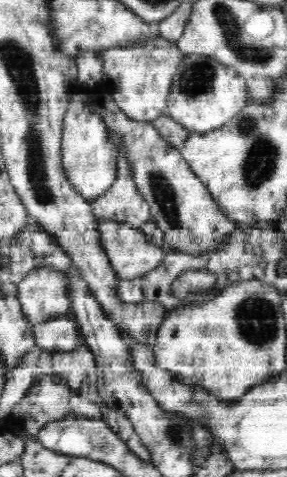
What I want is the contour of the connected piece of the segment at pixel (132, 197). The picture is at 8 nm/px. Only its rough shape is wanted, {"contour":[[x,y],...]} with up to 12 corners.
{"contour":[[122,136],[109,190],[92,201],[100,220],[139,228],[153,217],[137,190]]}

